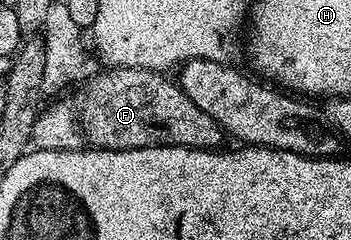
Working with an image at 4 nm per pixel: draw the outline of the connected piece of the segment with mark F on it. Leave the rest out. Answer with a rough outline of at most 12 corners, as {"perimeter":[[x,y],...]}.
{"perimeter":[[100,69],[77,117],[92,147],[215,148],[225,132],[166,73]]}

